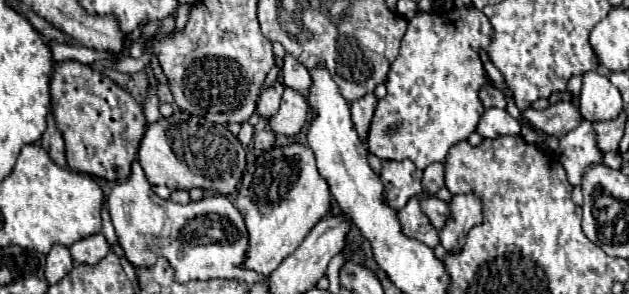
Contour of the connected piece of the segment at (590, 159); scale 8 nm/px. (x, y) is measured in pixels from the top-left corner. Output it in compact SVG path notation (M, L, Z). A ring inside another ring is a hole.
M583 120L575 130L561 138L561 148L557 150L557 160L567 170L567 180L573 186L581 184L581 178L589 166L603 162L603 152L597 146L593 124Z

